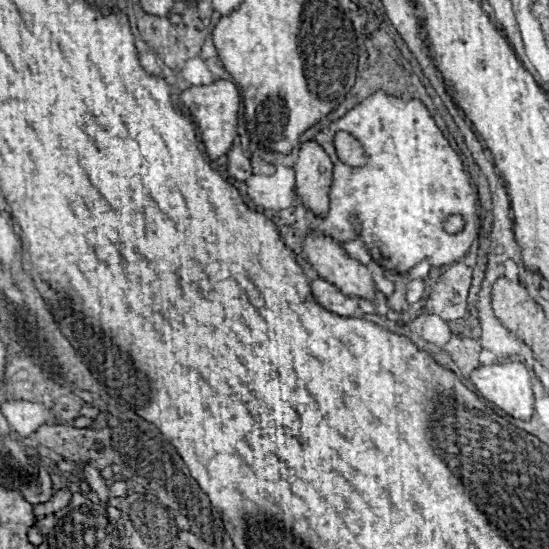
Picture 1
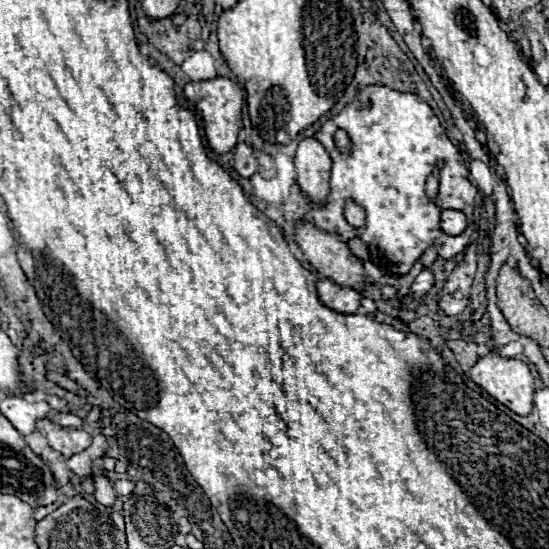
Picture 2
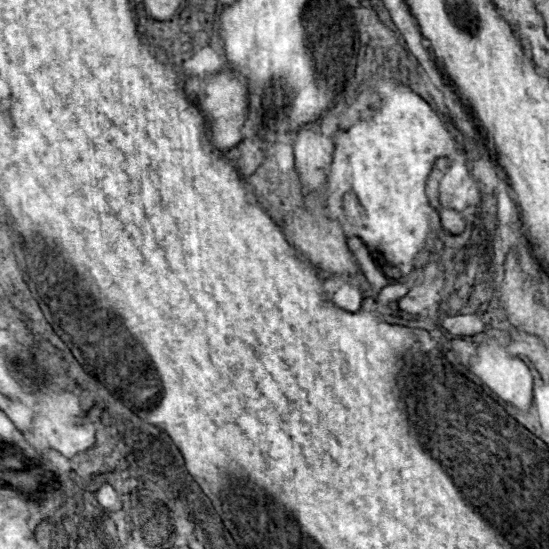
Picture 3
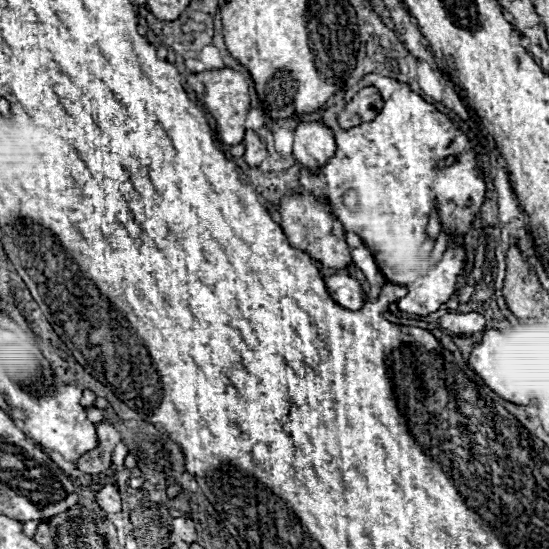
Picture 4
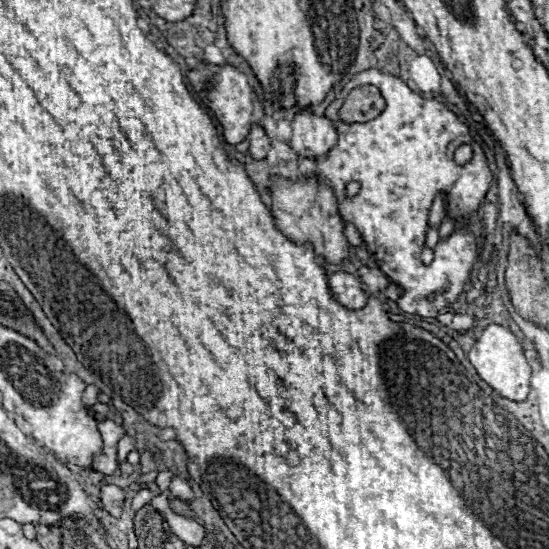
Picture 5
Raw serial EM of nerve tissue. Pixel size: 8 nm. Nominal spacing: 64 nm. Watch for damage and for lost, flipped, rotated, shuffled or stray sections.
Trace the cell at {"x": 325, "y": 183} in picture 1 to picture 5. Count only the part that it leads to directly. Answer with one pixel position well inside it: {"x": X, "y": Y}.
{"x": 312, "y": 136}

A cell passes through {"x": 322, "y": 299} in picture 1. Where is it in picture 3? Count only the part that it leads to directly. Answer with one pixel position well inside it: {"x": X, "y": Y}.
{"x": 340, "y": 293}

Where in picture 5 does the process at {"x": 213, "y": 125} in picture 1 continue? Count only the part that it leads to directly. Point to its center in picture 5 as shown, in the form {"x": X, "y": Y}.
{"x": 227, "y": 91}

